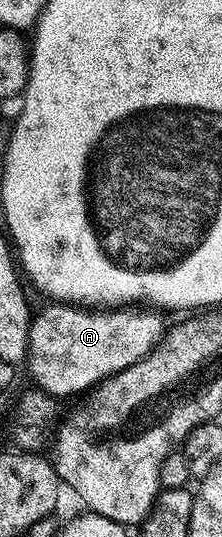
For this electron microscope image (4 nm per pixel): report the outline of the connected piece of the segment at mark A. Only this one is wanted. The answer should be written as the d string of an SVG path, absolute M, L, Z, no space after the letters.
M47 304L31 319L31 336L27 341L29 378L44 394L60 400L66 394L90 391L104 378L137 364L165 338L163 318L158 309L134 310L131 304L122 308L80 308L75 304Z

